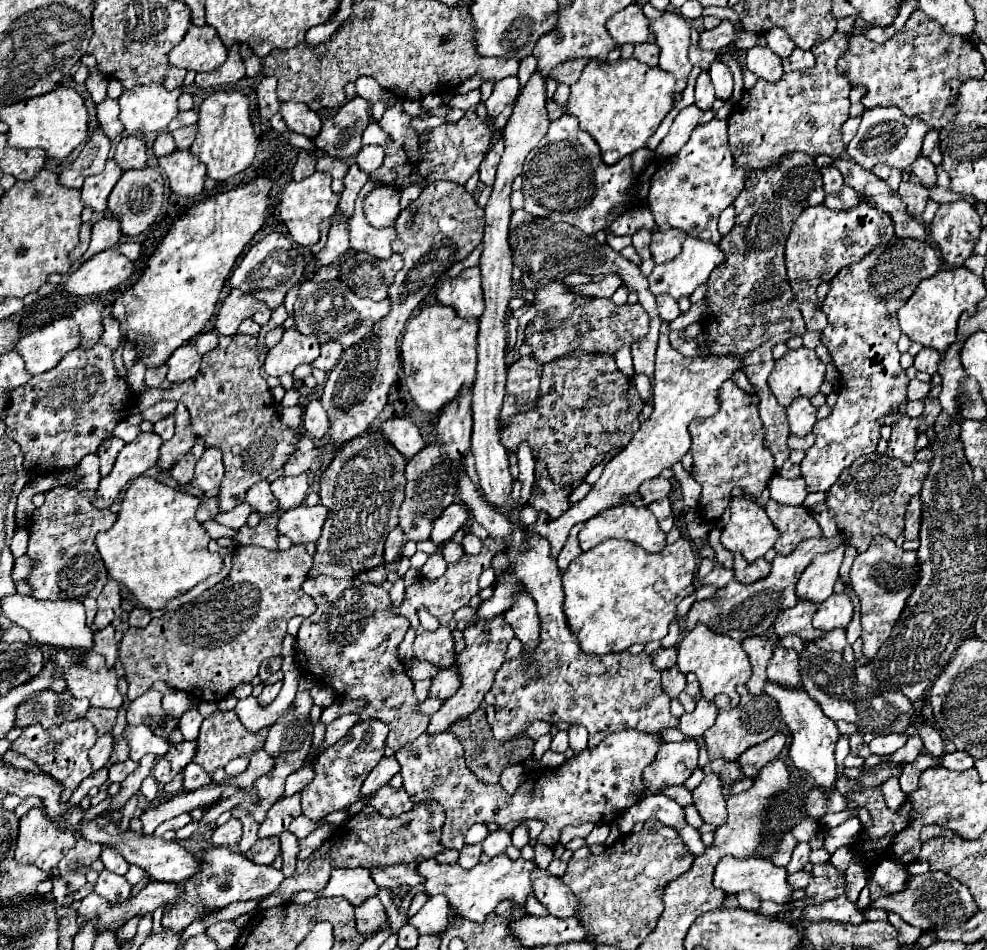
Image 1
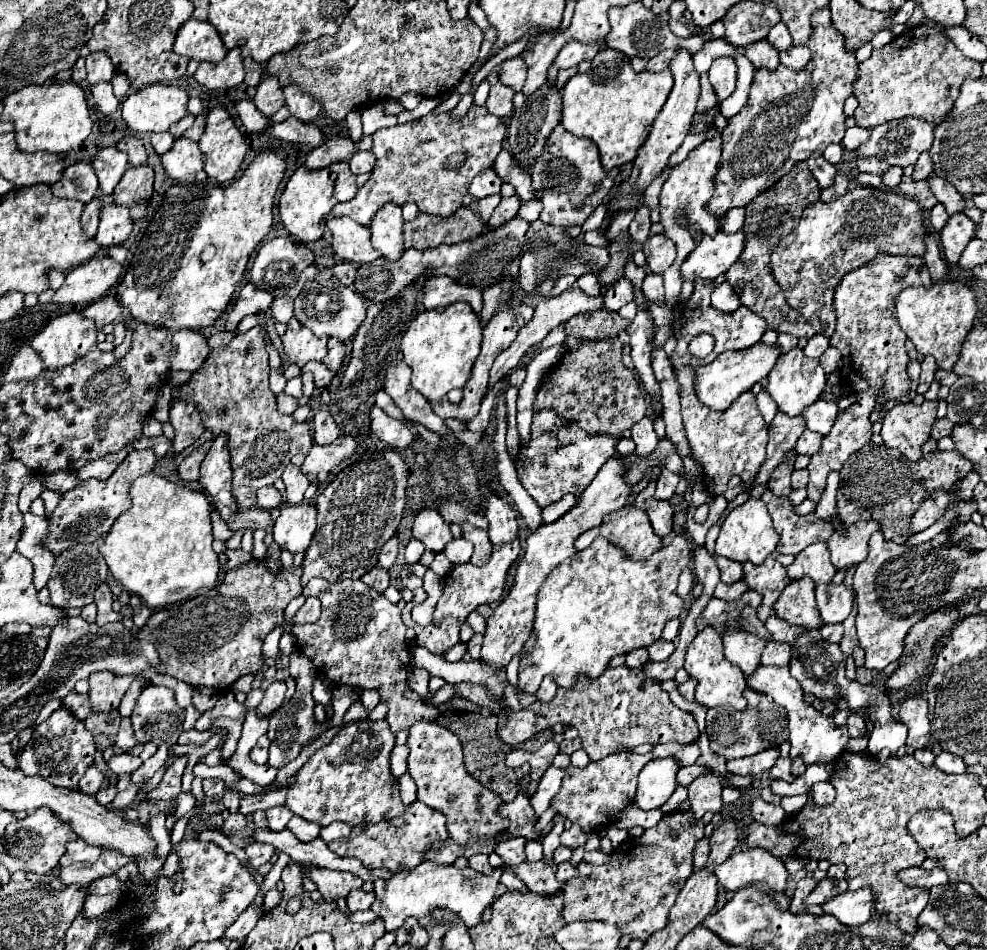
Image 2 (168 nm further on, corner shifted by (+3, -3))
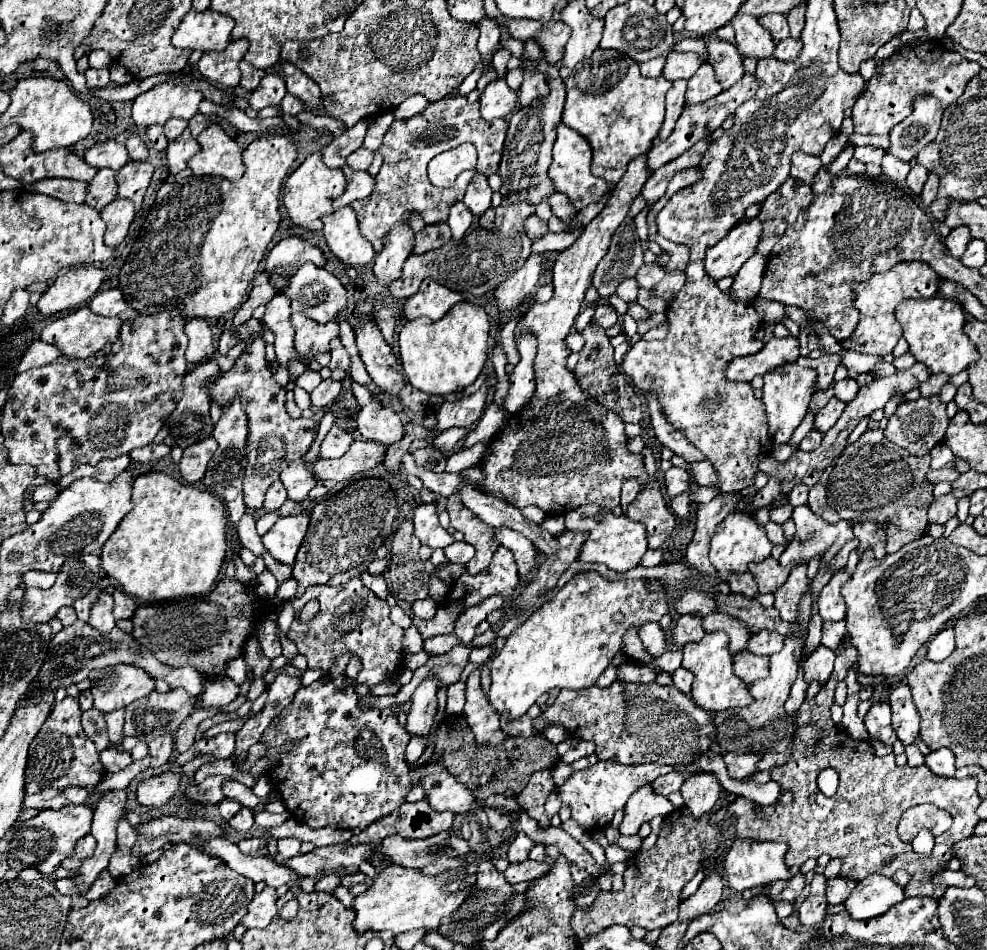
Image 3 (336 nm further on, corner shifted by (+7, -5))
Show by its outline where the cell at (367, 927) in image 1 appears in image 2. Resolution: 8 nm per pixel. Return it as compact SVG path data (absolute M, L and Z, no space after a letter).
M355 889L353 893L349 893L347 907L349 907L349 911L367 911L373 901L375 901L375 893L367 893L363 889Z

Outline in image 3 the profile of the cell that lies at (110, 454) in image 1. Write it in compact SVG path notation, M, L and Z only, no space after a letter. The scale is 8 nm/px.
M121 455L117 459L101 459L97 465L83 465L83 467L73 469L69 475L59 479L59 485L61 485L61 489L65 489L79 477L93 477L97 481L111 483L121 471L125 471L129 467L129 463L131 463L129 455Z

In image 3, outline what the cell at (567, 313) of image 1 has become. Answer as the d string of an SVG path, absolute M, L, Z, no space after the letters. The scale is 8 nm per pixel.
M599 305L595 309L595 315L593 315L593 323L599 325L599 327L603 327L603 329L613 327L617 323L617 319L619 319L617 311L613 307L609 307L609 305Z

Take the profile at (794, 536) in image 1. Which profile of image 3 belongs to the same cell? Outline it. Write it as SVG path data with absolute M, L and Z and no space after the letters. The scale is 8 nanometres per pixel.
M769 521L769 523L765 525L765 531L767 531L767 537L769 537L769 541L771 541L773 545L787 545L787 539L785 539L785 535L783 535L783 525L779 525L779 523L775 523L775 521Z

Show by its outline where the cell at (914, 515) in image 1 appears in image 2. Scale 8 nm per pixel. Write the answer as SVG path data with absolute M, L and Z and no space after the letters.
M939 491L939 493L933 493L929 499L923 501L923 505L917 509L917 513L913 515L913 531L919 533L927 527L931 527L951 505L951 495L947 491Z

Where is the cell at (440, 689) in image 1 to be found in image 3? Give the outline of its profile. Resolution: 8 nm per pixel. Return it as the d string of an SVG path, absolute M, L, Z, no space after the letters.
M503 711L501 713L501 731L505 735L515 735L515 737L531 737L533 729L531 729L531 717L529 715L521 715L517 719L509 719L509 715Z

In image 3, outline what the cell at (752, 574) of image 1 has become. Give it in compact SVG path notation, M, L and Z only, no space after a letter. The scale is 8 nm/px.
M767 557L761 563L751 563L749 571L755 577L761 595L765 595L765 593L773 595L785 583L787 573L789 573L783 567L779 567L779 563L773 557Z

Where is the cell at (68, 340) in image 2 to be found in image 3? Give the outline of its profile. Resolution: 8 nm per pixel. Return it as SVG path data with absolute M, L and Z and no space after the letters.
M79 307L77 311L73 311L67 317L61 317L53 323L49 323L43 333L41 333L41 341L55 345L61 351L61 357L69 357L69 359L85 359L95 355L97 351L103 349L103 345L109 341L113 343L119 335L123 321L119 317L101 317L101 315L93 315L89 311L89 307Z

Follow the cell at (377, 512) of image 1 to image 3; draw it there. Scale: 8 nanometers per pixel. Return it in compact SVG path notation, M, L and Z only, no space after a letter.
M377 477L351 481L339 493L331 493L327 499L319 501L311 511L311 523L293 565L293 577L299 583L297 595L303 595L309 585L341 585L365 573L377 547L393 533L395 517L395 493L385 479Z

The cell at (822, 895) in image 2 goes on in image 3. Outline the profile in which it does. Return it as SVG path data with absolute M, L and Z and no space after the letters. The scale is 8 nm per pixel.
M833 877L827 881L827 889L825 889L825 897L829 905L839 905L845 897L849 897L849 893L853 891L857 883L855 881L847 881L843 877Z

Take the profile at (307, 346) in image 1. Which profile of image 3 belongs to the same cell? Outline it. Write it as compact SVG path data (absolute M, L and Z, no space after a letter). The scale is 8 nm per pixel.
M291 313L291 325L295 327L295 351L307 363L315 361L317 353L327 353L329 341L339 337L337 321L319 325L301 313Z

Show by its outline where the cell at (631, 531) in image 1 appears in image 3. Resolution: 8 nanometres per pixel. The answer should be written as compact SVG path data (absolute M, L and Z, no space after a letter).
M585 505L585 507L577 507L577 509L566 513L564 519L567 529L589 531L589 537L587 537L587 541L581 547L579 561L603 563L603 565L607 565L609 569L613 569L617 573L625 573L625 571L637 567L641 557L649 549L647 547L647 531L645 531L643 523L629 519L627 515L615 517L611 511L607 511L603 507Z

